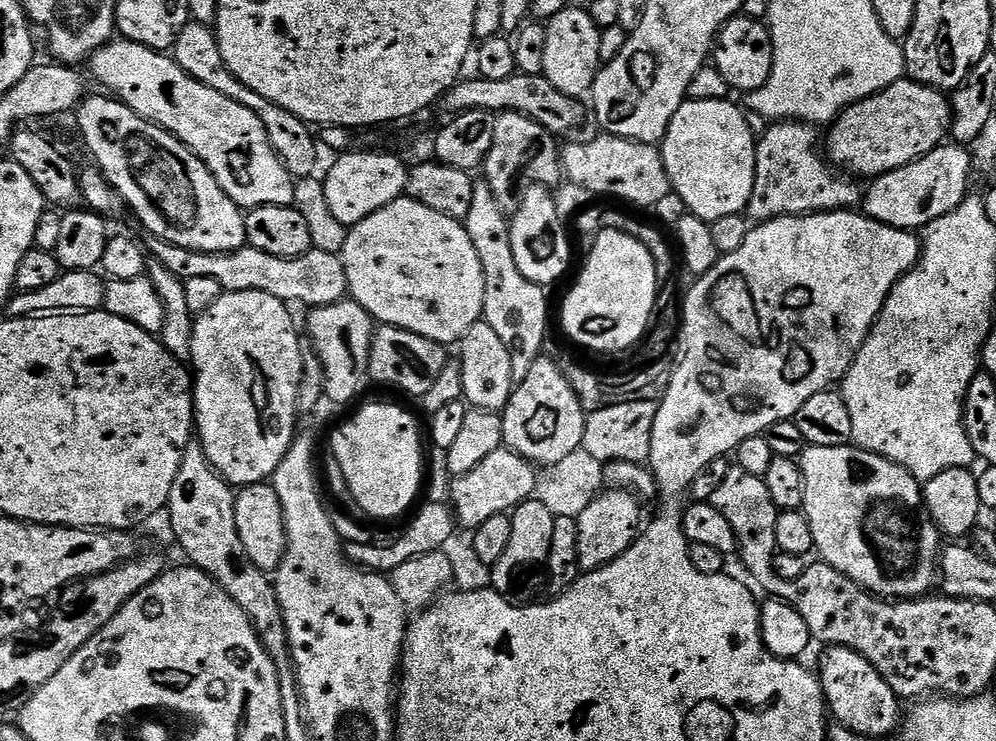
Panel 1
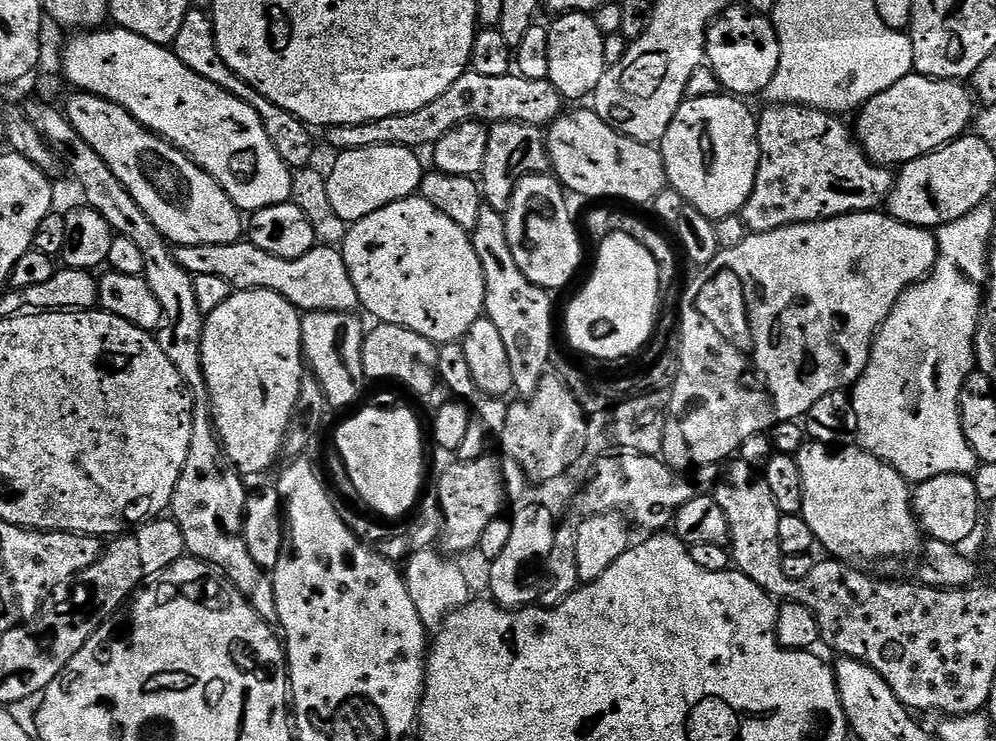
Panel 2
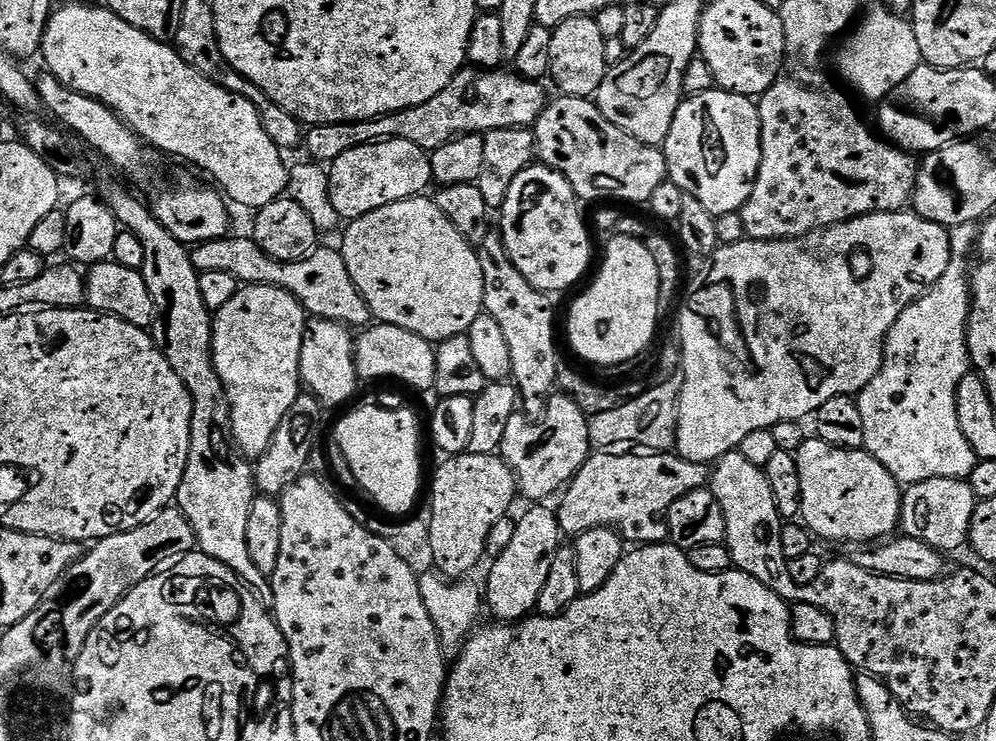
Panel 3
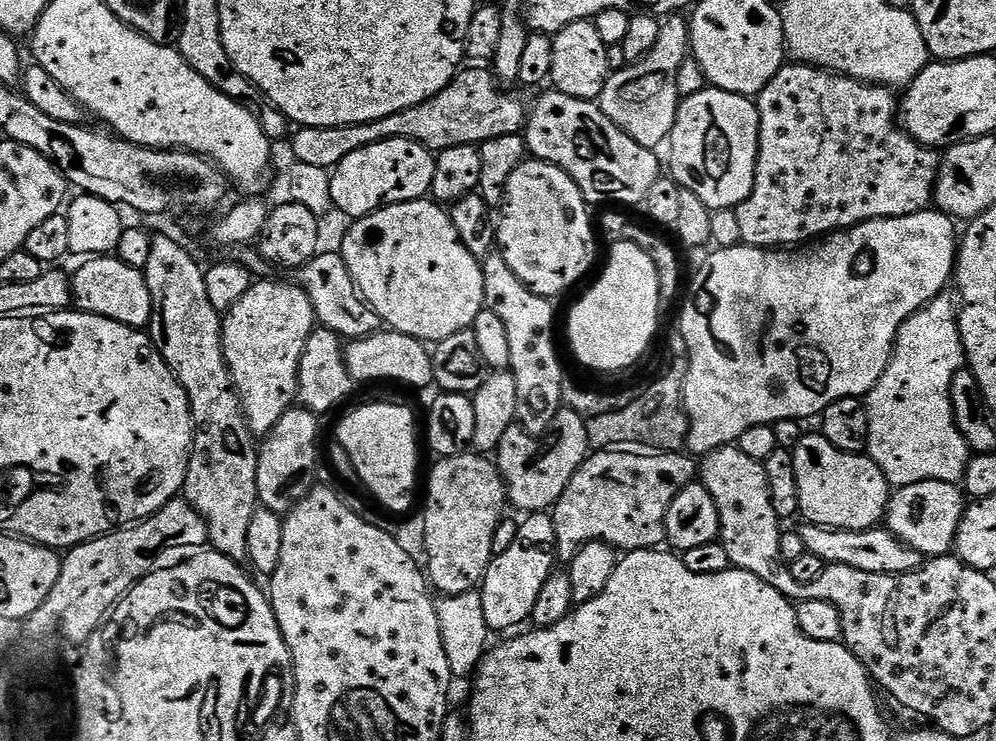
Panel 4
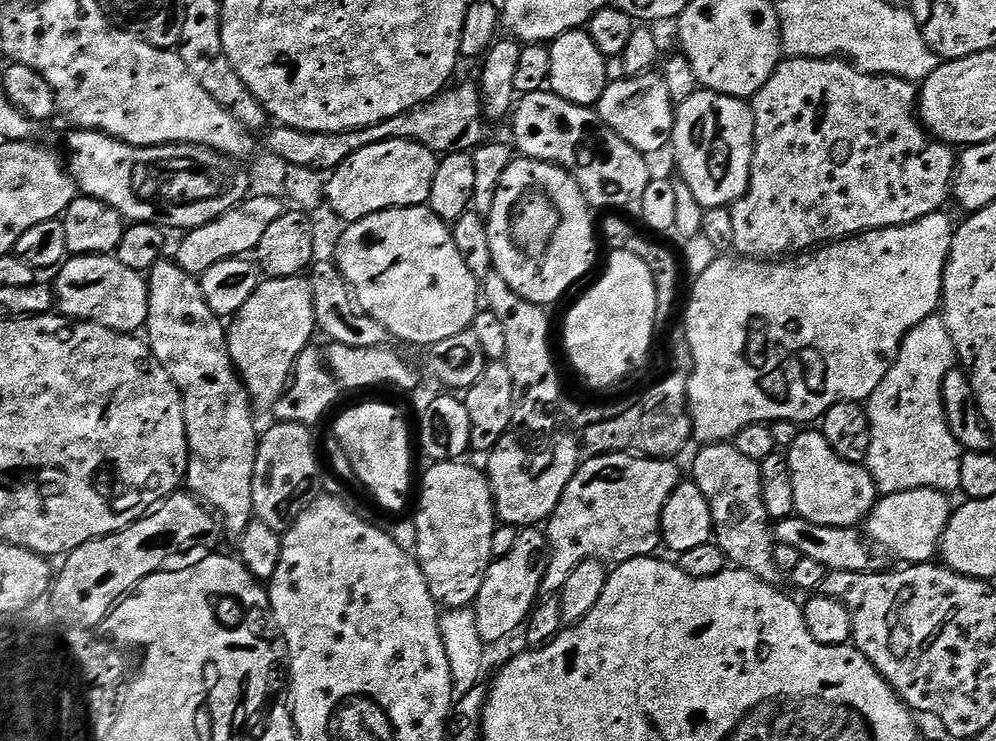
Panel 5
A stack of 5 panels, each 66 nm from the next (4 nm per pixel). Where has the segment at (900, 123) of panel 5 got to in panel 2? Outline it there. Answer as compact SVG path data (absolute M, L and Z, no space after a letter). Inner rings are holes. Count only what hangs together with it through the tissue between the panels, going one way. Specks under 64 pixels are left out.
M774 104L765 107L764 113L759 113L756 129L758 130L758 142L760 143L760 165L758 166L758 174L754 182L754 190L750 194L750 198L745 202L742 209L744 225L748 227L749 233L753 232L769 232L770 230L778 230L782 226L790 226L791 224L805 224L806 222L818 222L819 220L829 220L830 218L838 218L839 216L848 216L852 212L871 212L879 209L881 205L887 201L888 195L892 193L892 185L894 176L885 165L876 164L872 161L863 148L860 147L859 140L856 139L853 129L843 124L839 115L823 112L822 110L814 110L807 108L801 104Z

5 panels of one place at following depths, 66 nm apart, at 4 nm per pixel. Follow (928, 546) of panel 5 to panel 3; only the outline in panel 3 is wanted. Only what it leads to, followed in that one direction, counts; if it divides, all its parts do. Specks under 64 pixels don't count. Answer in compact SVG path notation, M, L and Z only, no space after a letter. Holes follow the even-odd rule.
M930 478L926 482L910 484L900 501L899 527L903 535L926 542L926 546L935 548L941 554L956 552L968 544L968 531L977 503L974 490L967 480Z

